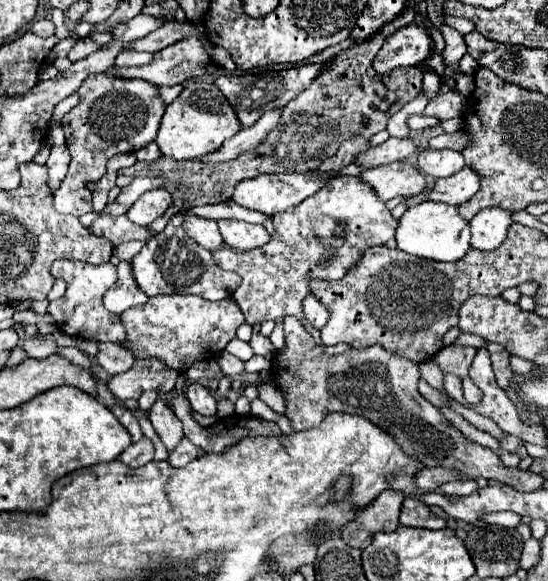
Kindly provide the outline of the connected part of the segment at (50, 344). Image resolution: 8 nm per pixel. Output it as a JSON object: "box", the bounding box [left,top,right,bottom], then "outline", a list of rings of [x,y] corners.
{"box":[20,337,56,359],"outline":[[[50,337],[24,339],[24,341],[20,341],[20,347],[26,351],[28,357],[34,357],[34,359],[44,359],[44,357],[56,353],[56,341]]]}

